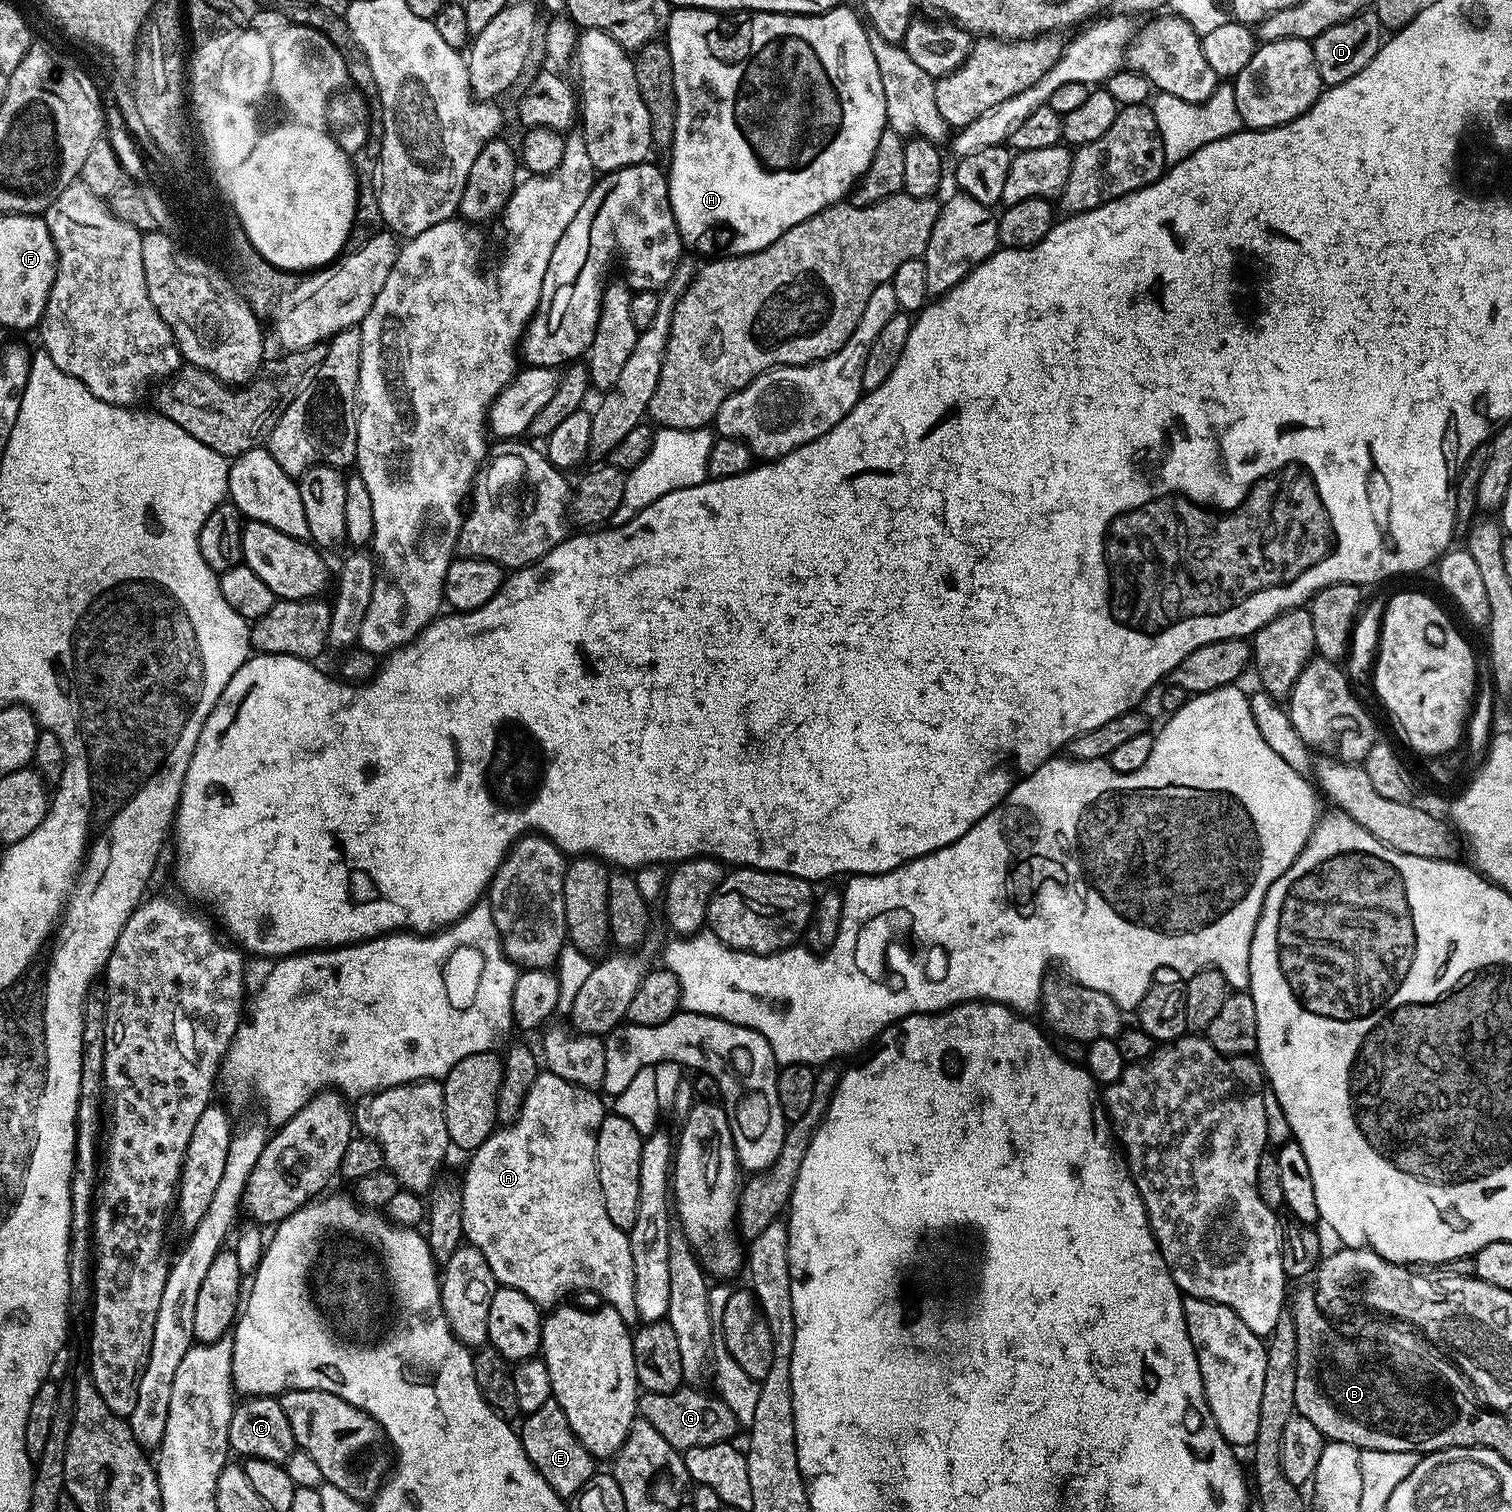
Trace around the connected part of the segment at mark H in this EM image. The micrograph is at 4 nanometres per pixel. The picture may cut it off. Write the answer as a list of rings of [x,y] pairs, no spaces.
[[[847,6],[818,12],[815,16],[797,16],[790,12],[750,12],[739,18],[709,12],[707,8],[673,7],[666,29],[666,43],[670,50],[670,62],[674,62],[676,121],[670,149],[672,161],[666,164],[666,175],[672,213],[680,239],[687,247],[689,244],[696,252],[712,252],[708,254],[746,256],[770,246],[786,230],[798,226],[831,204],[841,203],[849,195],[856,181],[870,166],[874,146],[878,146],[878,138],[888,122],[882,78],[878,78],[878,62],[874,62],[874,50],[870,50],[868,34],[865,21],[860,21]]]

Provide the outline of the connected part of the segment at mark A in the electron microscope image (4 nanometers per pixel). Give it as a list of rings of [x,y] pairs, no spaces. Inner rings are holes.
[[[547,1070],[541,1071],[534,1078],[530,1090],[520,1107],[518,1118],[513,1124],[500,1126],[493,1131],[491,1136],[471,1153],[468,1169],[462,1175],[462,1226],[464,1227],[464,1240],[473,1244],[478,1250],[482,1250],[482,1258],[490,1266],[497,1285],[522,1290],[526,1298],[533,1300],[538,1306],[552,1306],[563,1292],[572,1292],[575,1288],[585,1288],[588,1292],[597,1292],[607,1307],[618,1310],[618,1314],[630,1326],[637,1323],[636,1307],[634,1306],[634,1258],[630,1258],[630,1242],[625,1229],[614,1226],[610,1222],[610,1214],[606,1214],[606,1206],[602,1198],[602,1186],[598,1182],[598,1170],[596,1169],[596,1135],[602,1126],[606,1115],[605,1101],[590,1088],[583,1088],[577,1084],[566,1082],[566,1078],[558,1078],[558,1074]]]

